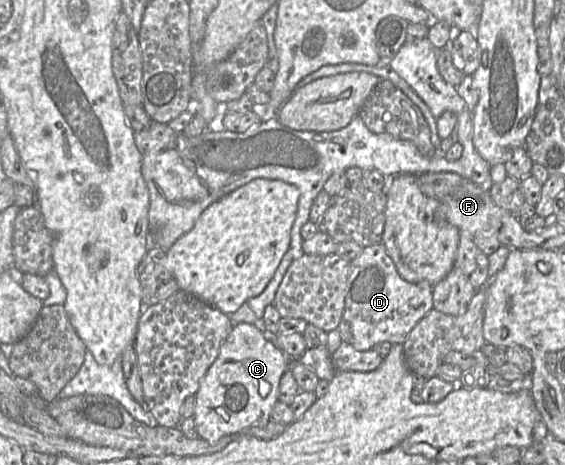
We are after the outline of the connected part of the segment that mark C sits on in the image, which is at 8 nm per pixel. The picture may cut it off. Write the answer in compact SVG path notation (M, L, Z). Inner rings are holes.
M235 324L230 334L222 342L218 356L210 365L204 376L201 378L199 388L195 393L194 421L199 437L206 440L210 444L215 444L225 436L239 434L240 432L251 427L266 426L267 423L271 420L272 409L279 399L280 380L284 372L289 368L289 359L290 358L288 357L288 355L286 355L281 349L279 349L272 341L265 338L263 332L255 324Z

